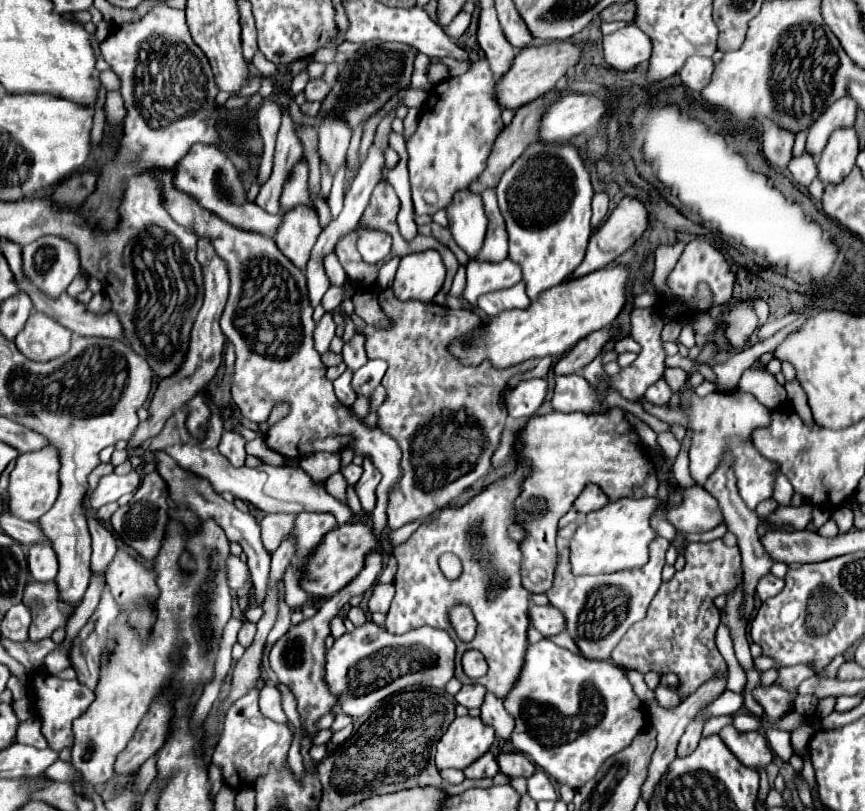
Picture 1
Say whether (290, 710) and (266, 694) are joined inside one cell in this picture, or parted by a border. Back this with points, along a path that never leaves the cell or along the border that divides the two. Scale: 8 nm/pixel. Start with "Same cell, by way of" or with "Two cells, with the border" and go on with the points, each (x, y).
Two cells, with the border (276, 683), (276, 688), (282, 694), (282, 708), (284, 710), (284, 713), (286, 714), (286, 717), (288, 718), (288, 722)

